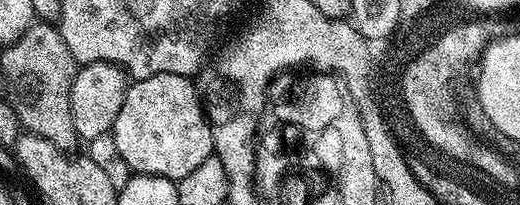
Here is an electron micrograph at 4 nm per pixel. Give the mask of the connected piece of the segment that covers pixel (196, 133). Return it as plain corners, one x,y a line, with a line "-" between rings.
160,73
156,77
131,82
126,88
124,105
120,105
120,117
116,117
112,134
116,149
120,149
120,157
128,161
131,172
139,175
168,177
177,181
188,177
196,165
201,165
209,155
214,154
210,120
206,118
198,88
187,76
176,73

